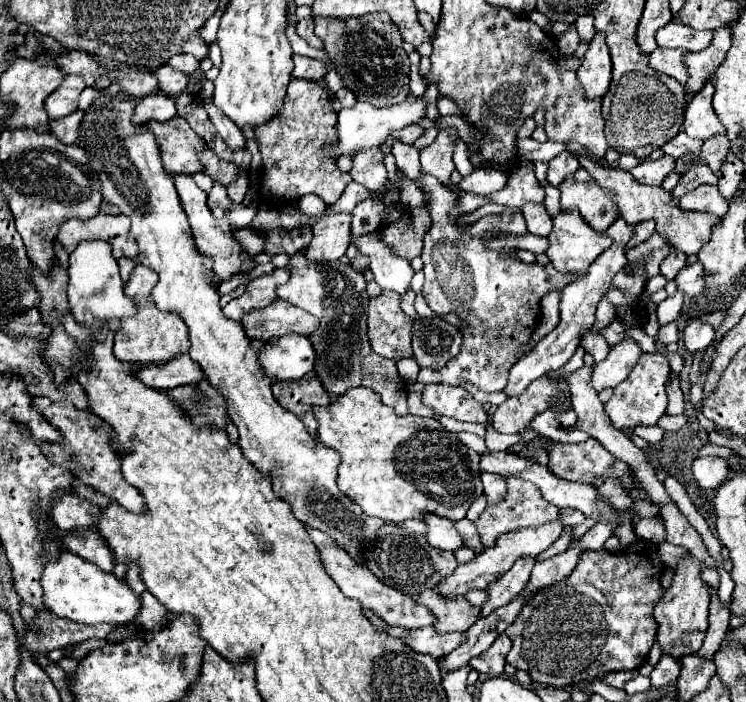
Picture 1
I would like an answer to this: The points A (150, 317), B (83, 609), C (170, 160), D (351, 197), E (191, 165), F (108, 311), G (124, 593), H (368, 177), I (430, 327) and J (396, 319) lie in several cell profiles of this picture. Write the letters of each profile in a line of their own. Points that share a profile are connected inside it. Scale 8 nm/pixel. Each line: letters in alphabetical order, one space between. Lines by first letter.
A
B G
C E
D
F
H
I
J

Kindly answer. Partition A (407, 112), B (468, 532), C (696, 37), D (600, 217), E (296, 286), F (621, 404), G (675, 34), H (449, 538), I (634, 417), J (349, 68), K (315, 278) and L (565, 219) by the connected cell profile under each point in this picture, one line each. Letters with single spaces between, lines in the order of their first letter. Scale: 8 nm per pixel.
A
B
C G
D
E K
F I
H
J
L

